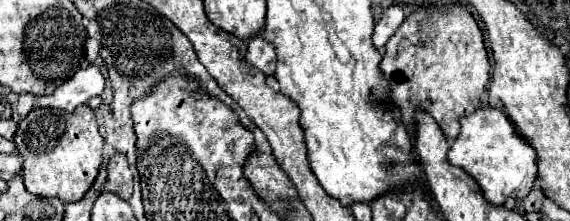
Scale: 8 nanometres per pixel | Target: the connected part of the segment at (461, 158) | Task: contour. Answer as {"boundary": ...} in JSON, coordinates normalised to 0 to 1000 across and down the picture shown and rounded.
{"boundary":[[[856,484],[807,538],[807,611],[786,683],[786,738],[814,765],[849,864],[849,900],[863,928],[881,928],[891,891],[919,900],[944,792],[940,692],[930,647],[905,593],[898,548],[877,502]]]}

